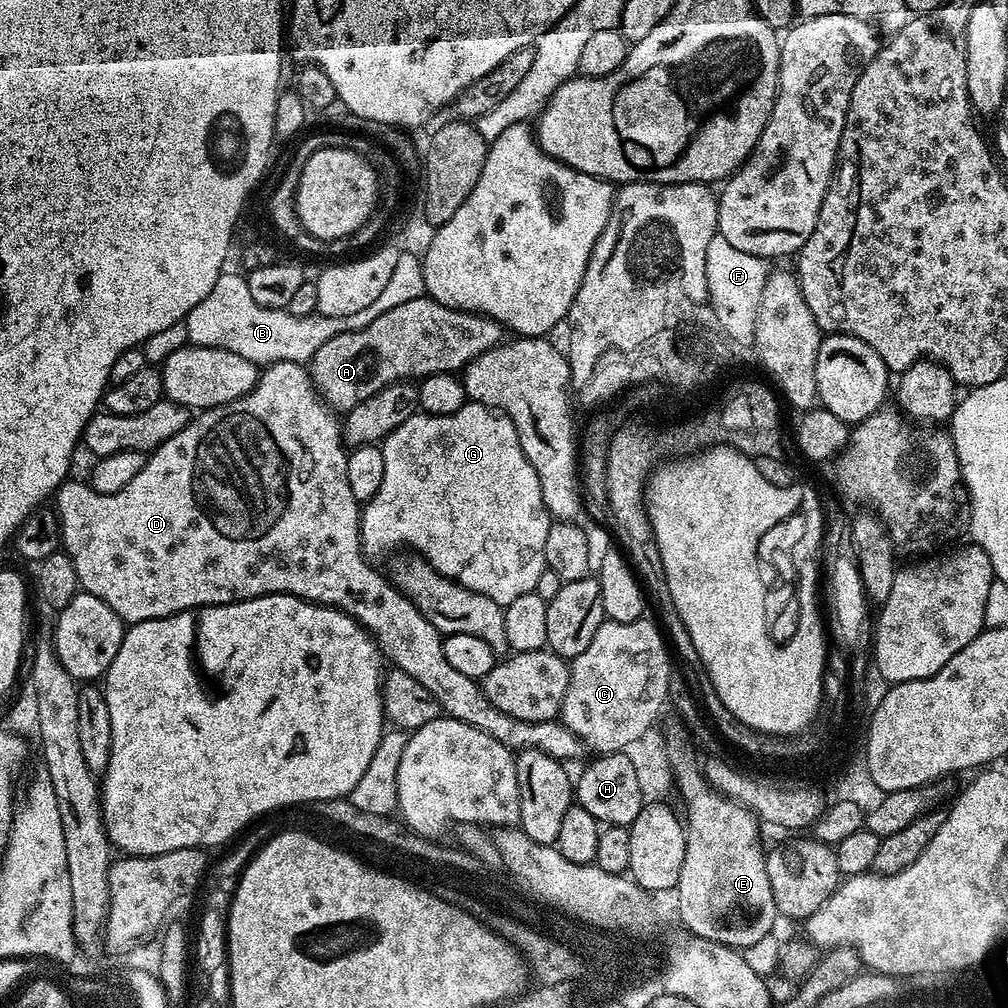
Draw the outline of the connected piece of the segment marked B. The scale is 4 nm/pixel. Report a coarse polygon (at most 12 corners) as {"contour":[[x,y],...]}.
{"contour":[[401,251],[390,282],[345,317],[258,306],[225,270],[182,322],[189,345],[257,366],[307,365],[330,338],[425,295]]}

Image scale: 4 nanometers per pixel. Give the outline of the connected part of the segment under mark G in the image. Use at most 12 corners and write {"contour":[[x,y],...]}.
{"contour":[[406,418],[360,513],[365,557],[415,550],[507,606],[546,569],[512,419]]}

